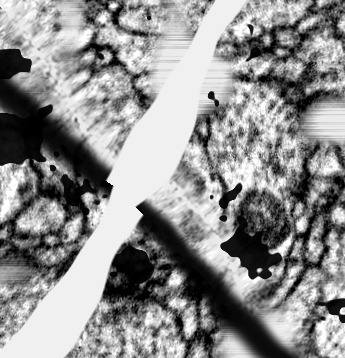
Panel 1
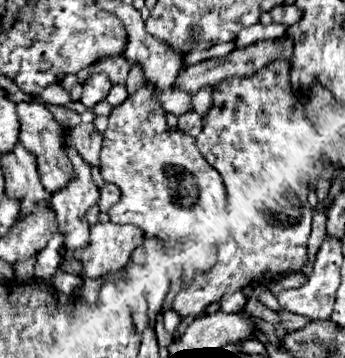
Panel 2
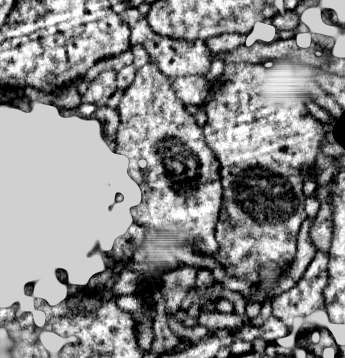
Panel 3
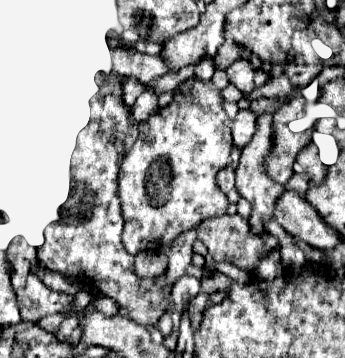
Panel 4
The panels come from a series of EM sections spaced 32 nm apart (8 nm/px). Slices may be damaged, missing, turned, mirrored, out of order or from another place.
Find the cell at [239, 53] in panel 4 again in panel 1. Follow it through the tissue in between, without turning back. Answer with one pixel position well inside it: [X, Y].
[85, 58]

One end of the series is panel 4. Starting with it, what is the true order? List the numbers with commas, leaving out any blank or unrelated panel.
4, 2, 1, 3

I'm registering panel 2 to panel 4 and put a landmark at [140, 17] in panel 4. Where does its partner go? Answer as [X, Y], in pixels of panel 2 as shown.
[197, 27]

